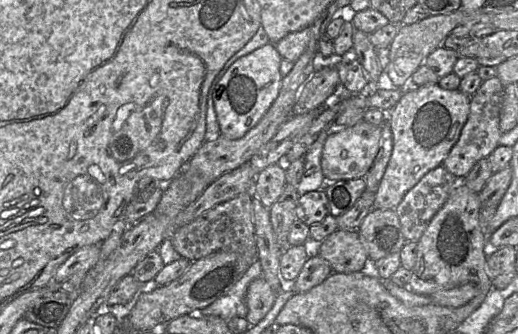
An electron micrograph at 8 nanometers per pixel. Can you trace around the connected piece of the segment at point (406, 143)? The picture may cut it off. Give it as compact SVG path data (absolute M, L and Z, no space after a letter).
M425 84L405 92L395 107L387 112L392 131L393 150L375 194L374 207L395 210L406 193L430 170L442 165L458 141L470 112L470 97L460 90L445 90L438 84Z

